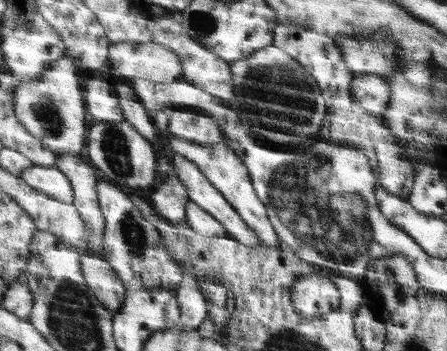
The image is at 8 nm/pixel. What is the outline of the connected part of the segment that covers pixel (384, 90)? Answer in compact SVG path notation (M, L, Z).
M354 75L351 80L349 90L352 100L360 104L364 110L378 116L386 110L386 106L389 107L392 90L389 88L388 81L380 75Z

